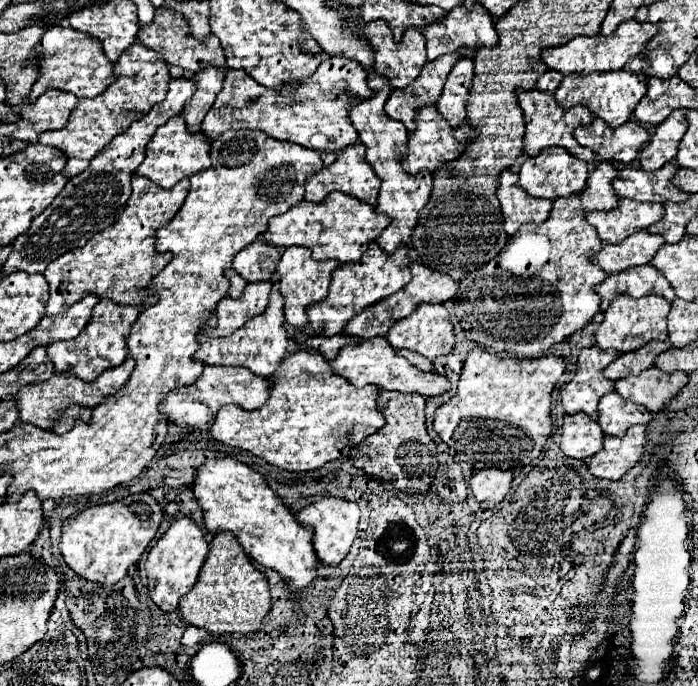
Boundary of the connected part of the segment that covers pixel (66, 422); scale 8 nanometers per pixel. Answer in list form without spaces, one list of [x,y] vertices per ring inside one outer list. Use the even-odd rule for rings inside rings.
[[[70,405],[70,407],[64,411],[62,419],[54,425],[54,433],[64,435],[64,433],[68,433],[68,431],[74,427],[76,421],[84,421],[84,423],[88,423],[90,417],[92,417],[92,411],[90,411],[90,409],[80,407],[80,405]]]

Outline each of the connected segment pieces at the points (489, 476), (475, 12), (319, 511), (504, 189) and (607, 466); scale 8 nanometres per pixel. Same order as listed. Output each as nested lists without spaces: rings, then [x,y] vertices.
[[[482,469],[472,475],[470,489],[476,501],[482,505],[482,509],[494,509],[510,491],[512,479],[514,479],[512,471]]]
[[[458,5],[456,9],[452,9],[448,13],[448,17],[442,23],[430,25],[422,33],[426,37],[428,61],[432,61],[440,55],[446,55],[446,53],[456,53],[456,49],[460,49],[460,47],[466,49],[466,51],[460,53],[460,57],[470,57],[476,49],[494,47],[498,43],[498,35],[496,35],[496,29],[494,29],[494,19],[482,5],[474,5],[474,9],[466,9],[464,5]]]
[[[324,497],[322,501],[304,507],[298,515],[296,515],[298,523],[304,527],[312,527],[314,529],[314,537],[312,537],[312,545],[316,551],[316,557],[320,563],[336,567],[340,565],[340,561],[348,555],[354,539],[356,539],[356,531],[358,531],[358,519],[360,519],[360,509],[356,503],[352,501],[344,501],[338,497]]]
[[[502,171],[498,179],[498,199],[504,215],[504,229],[514,235],[524,223],[544,223],[550,215],[552,201],[536,199],[524,193],[518,185],[518,175],[512,171]]]
[[[634,425],[624,437],[606,437],[600,453],[586,461],[588,471],[600,479],[620,479],[644,455],[646,427]]]

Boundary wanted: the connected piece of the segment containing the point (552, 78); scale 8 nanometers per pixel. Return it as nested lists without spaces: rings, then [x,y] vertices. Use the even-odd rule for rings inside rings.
[[[546,71],[546,73],[538,79],[536,89],[544,91],[544,93],[554,93],[554,91],[558,89],[558,85],[560,85],[562,79],[564,79],[562,73],[558,73],[558,71]]]

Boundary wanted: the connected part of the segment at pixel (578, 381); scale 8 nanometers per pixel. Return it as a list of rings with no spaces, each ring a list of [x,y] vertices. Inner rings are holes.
[[[600,347],[582,349],[578,359],[578,371],[574,379],[560,391],[560,399],[568,415],[588,413],[594,421],[598,419],[598,401],[602,395],[614,391],[614,381],[604,377],[604,369],[620,353],[614,349],[604,351]]]

